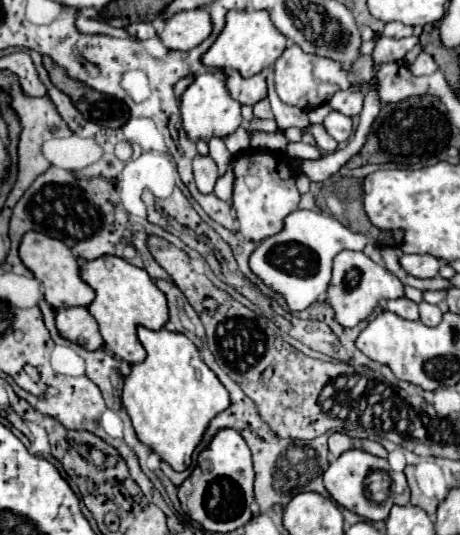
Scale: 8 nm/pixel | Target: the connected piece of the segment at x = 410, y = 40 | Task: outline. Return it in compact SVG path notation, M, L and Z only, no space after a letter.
M408 36L408 38L400 38L400 40L392 40L392 38L380 38L374 52L372 52L372 62L374 62L374 70L380 70L382 64L390 64L390 62L400 62L404 58L404 54L416 46L420 42L418 36Z

